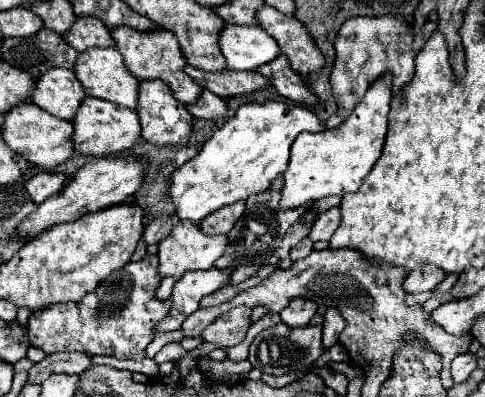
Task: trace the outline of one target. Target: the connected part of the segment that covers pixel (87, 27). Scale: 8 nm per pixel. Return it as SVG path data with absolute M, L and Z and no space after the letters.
M76 17L72 29L68 29L62 39L76 51L84 51L88 47L114 47L110 29L96 17Z

